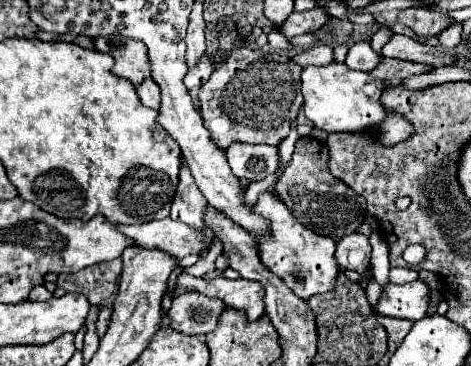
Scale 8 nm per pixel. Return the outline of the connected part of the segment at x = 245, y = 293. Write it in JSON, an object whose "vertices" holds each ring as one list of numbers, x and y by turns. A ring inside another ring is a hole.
{"vertices":[[183,274,177,278,179,286,183,288,195,288,197,292,203,292,211,298,223,298,223,302,229,308,245,310,249,320,257,320,265,314,265,304,263,304,263,290,257,286,257,282,249,282,245,278,239,280,229,280,223,276,217,276,213,280,205,278,195,278,189,274]]}

